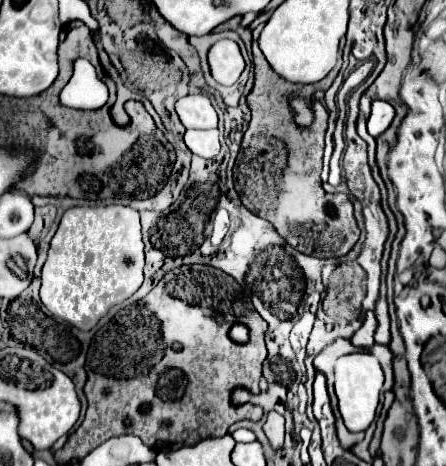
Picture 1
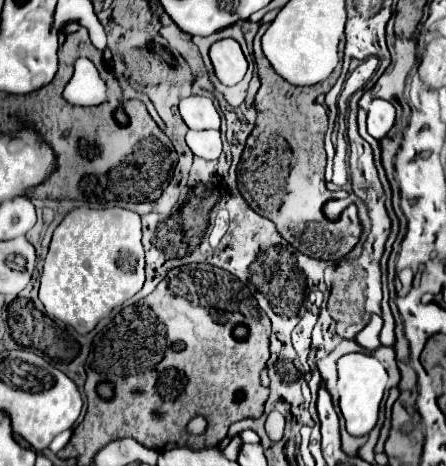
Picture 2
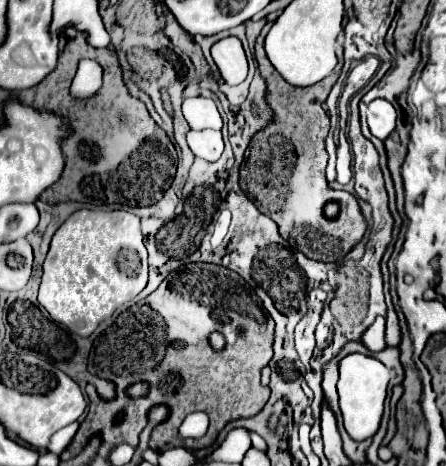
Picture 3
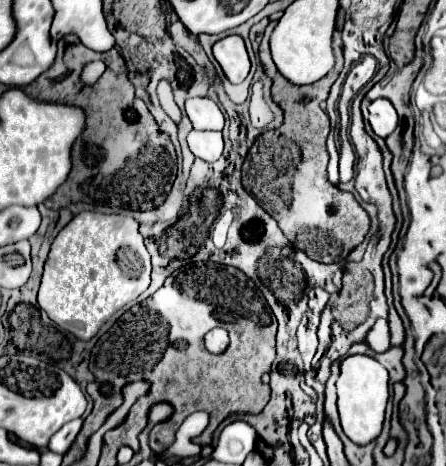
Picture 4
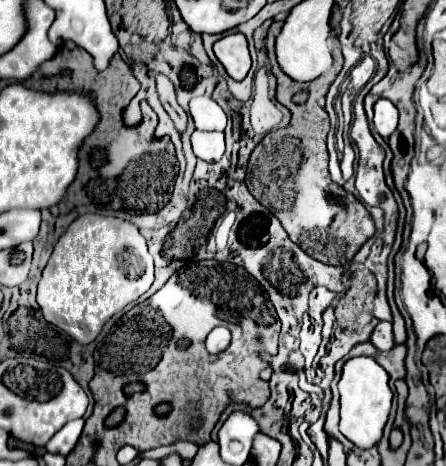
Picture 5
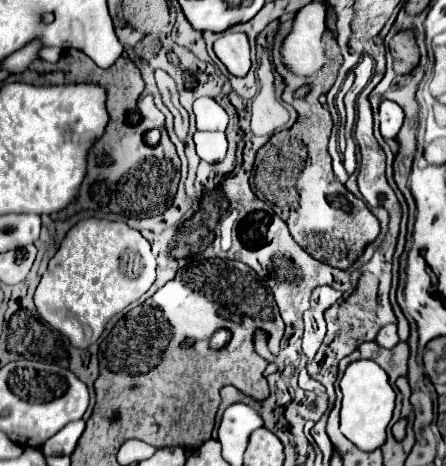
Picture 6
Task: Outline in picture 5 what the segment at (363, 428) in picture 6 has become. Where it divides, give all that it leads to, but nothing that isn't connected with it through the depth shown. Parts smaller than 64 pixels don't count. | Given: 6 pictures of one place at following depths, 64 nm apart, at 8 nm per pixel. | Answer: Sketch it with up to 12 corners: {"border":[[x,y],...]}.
{"border":[[368,356],[346,360],[340,432],[358,448],[382,438],[388,374]]}

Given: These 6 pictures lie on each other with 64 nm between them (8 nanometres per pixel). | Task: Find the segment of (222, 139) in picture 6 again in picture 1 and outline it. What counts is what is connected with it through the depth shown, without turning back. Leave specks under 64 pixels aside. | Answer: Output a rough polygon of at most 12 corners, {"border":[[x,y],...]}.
{"border":[[186,130],[192,154],[214,158],[220,152],[218,130]]}

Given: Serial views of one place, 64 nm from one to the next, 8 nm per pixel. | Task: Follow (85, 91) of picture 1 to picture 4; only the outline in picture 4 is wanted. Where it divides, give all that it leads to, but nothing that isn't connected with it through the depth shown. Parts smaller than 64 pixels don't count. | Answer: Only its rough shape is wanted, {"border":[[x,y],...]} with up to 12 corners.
{"border":[[102,62],[86,64],[80,82],[94,86],[106,66]]}

